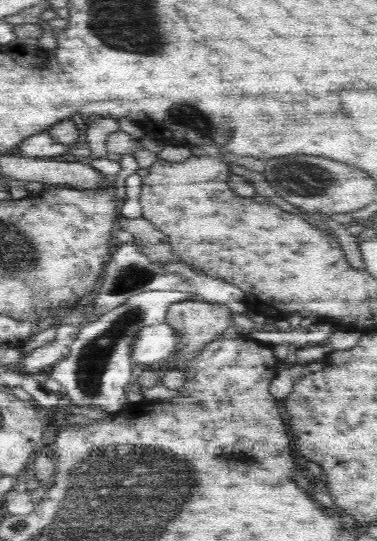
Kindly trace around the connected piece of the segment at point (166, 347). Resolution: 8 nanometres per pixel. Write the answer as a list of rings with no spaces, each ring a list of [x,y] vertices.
[[[165,322],[145,326],[139,330],[133,342],[131,361],[135,366],[170,362],[178,343],[176,331]]]

